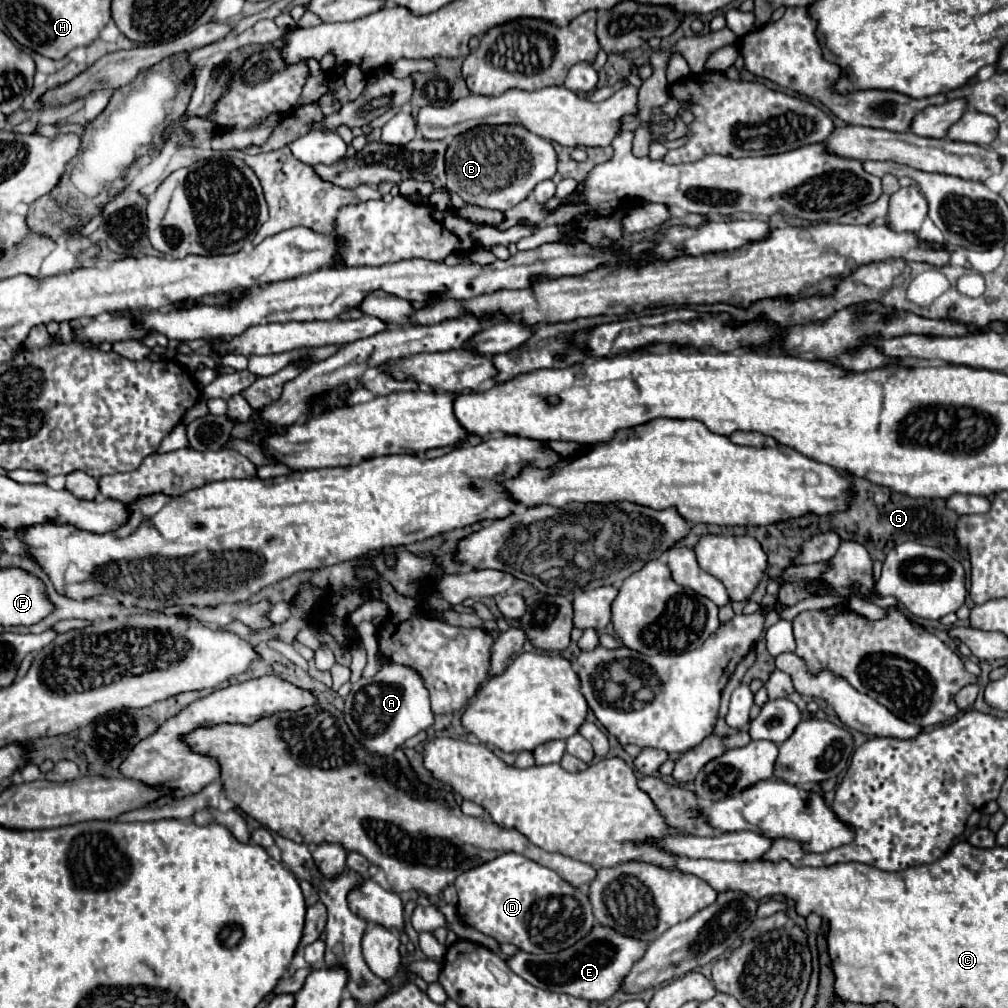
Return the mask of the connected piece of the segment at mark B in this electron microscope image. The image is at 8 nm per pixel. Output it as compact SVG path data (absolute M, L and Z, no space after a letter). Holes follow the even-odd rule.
M477 126L451 140L445 168L449 190L459 194L467 204L507 210L525 200L539 182L555 176L557 154L551 142L531 134L523 126ZM513 164L521 164L521 168Z

